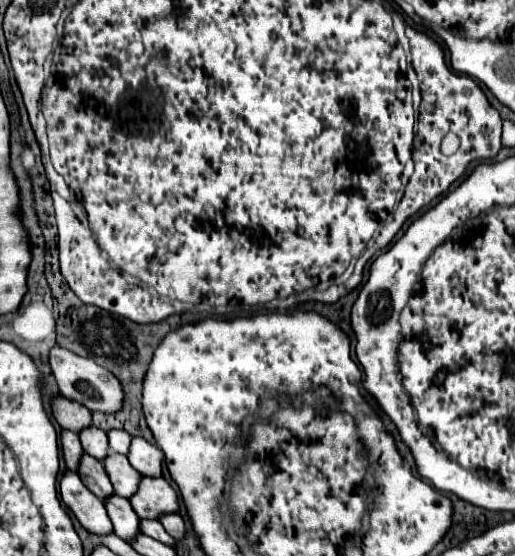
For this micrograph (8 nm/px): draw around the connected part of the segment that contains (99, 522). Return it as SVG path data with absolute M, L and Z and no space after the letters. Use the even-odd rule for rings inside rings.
M64 471L60 479L60 495L86 531L96 535L112 533L112 523L106 515L104 503L84 487L76 471Z

